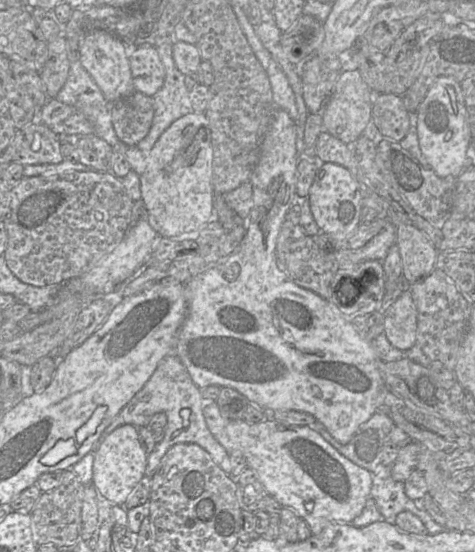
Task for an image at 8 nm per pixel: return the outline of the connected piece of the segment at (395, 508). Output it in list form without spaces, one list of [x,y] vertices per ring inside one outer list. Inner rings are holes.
[[[380,464],[374,472],[371,472],[370,497],[374,499],[382,520],[394,524],[398,513],[410,511],[423,522],[429,534],[443,531],[444,528],[422,508],[422,499],[413,501],[405,494],[404,483],[393,479],[391,467]]]

